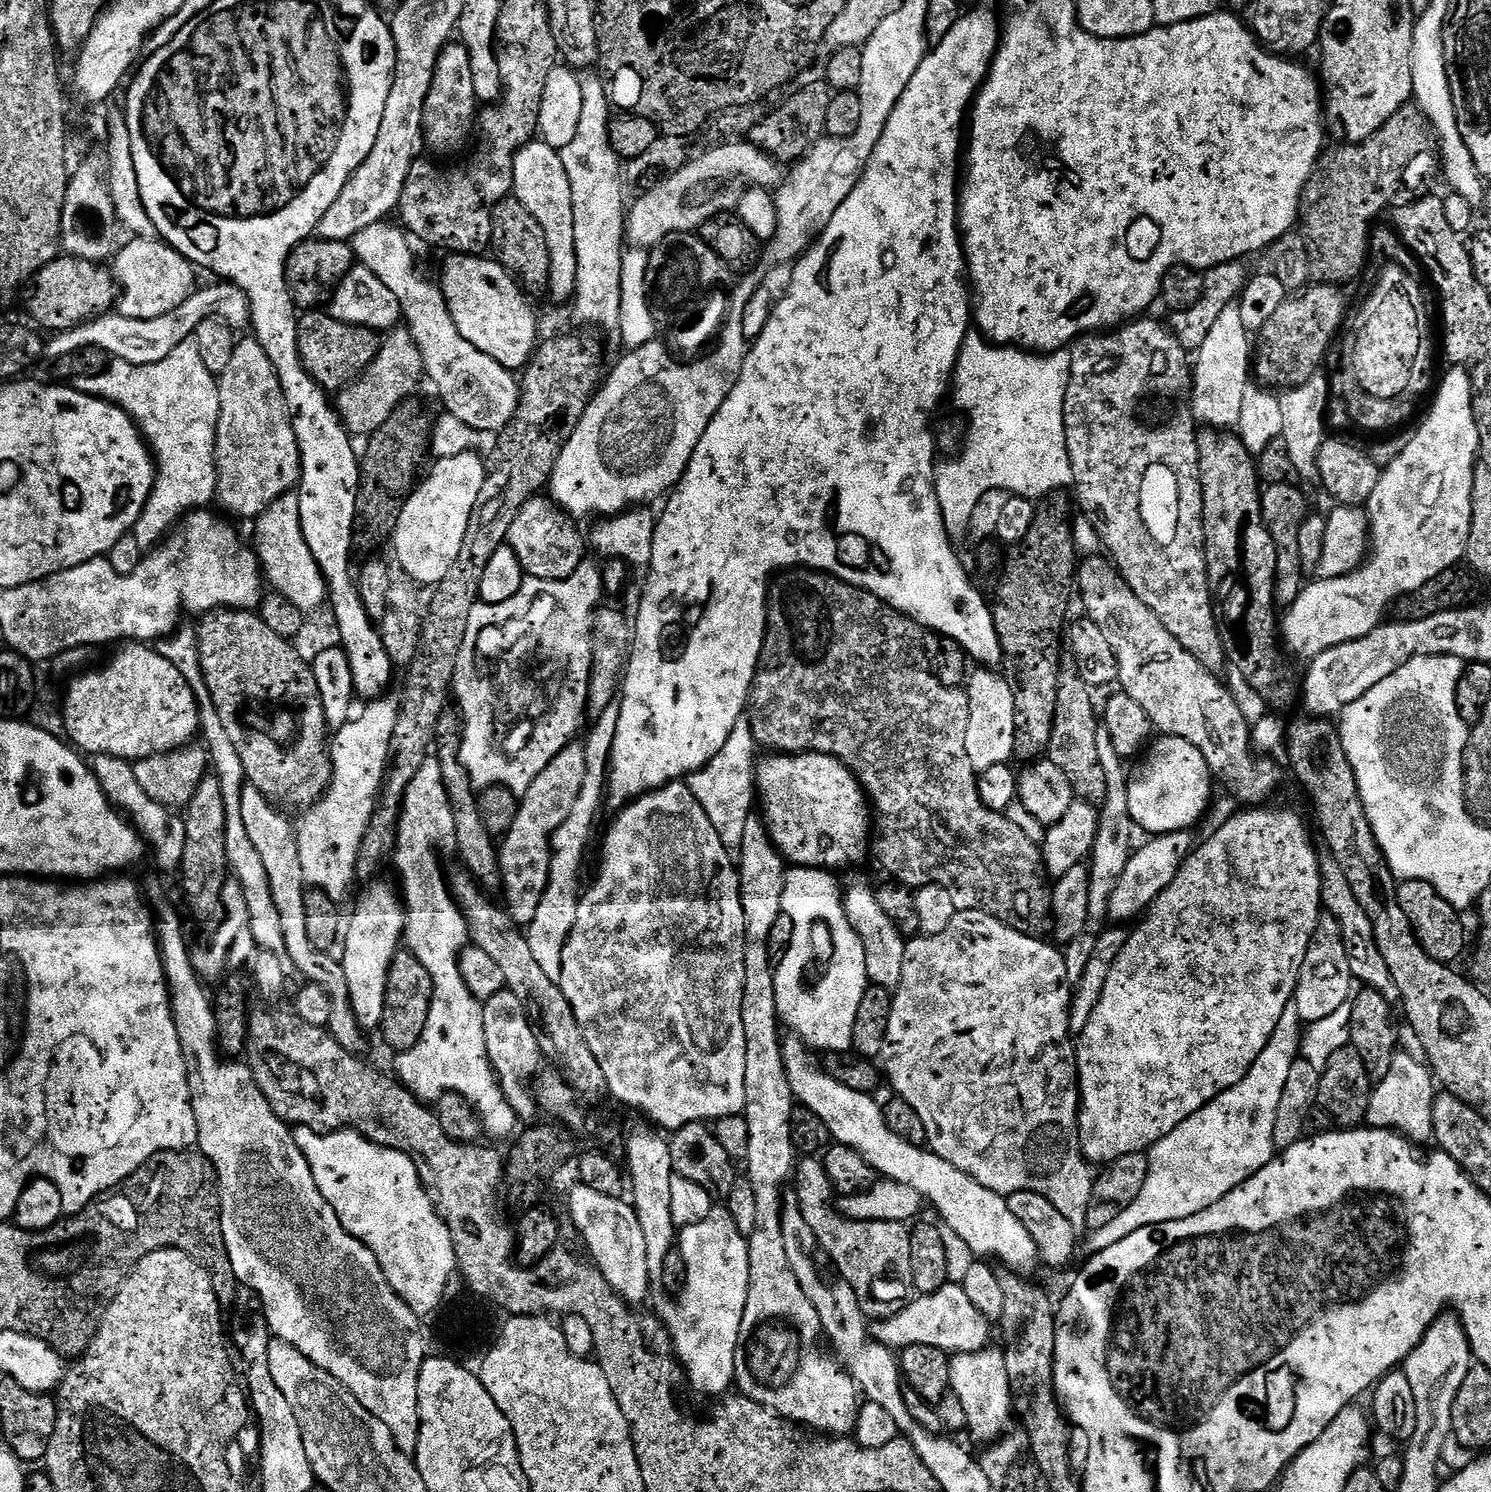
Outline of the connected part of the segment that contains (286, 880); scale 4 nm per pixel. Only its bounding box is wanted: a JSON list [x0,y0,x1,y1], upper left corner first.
[241,786,365,1054]

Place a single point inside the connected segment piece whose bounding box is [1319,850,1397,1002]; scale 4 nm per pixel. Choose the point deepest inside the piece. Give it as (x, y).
(1337, 900)

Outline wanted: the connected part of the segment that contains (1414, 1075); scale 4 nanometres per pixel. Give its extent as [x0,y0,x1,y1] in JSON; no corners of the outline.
[1367,1050,1438,1145]

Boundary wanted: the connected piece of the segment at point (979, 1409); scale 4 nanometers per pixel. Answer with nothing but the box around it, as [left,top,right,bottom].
[948,1346,1014,1442]

